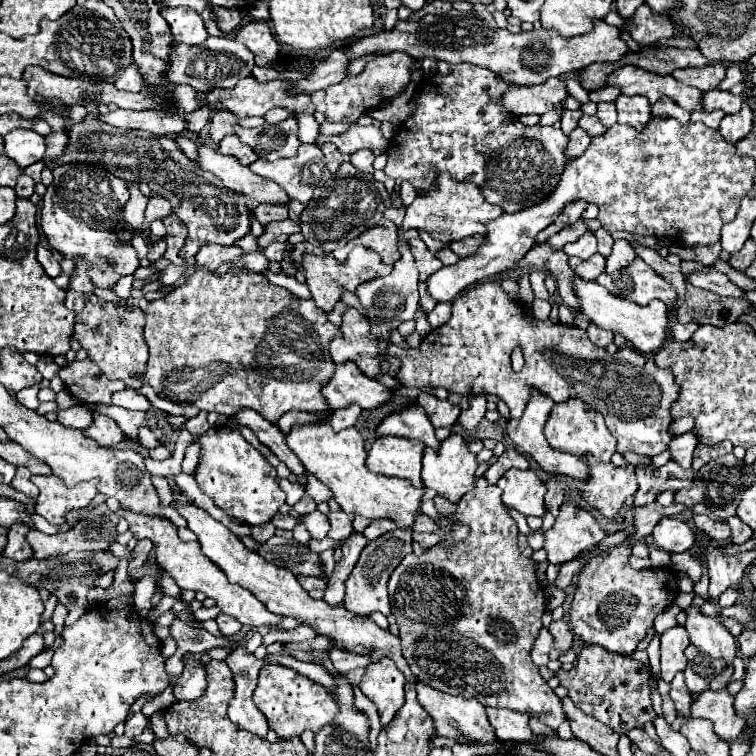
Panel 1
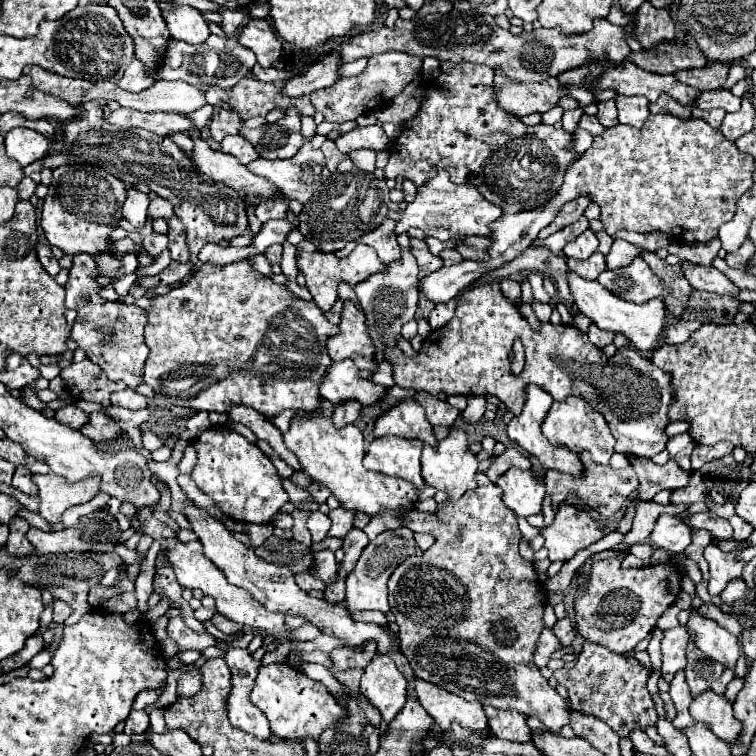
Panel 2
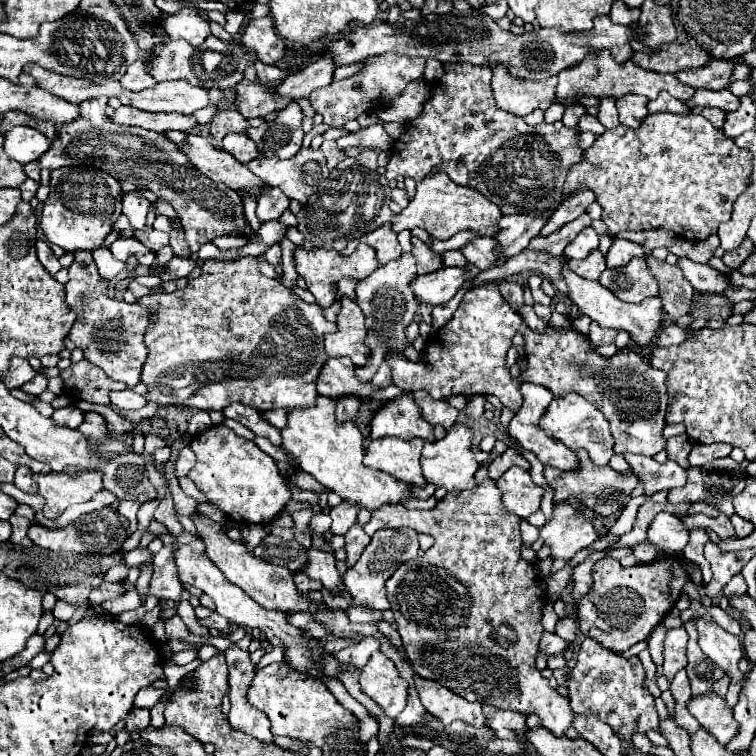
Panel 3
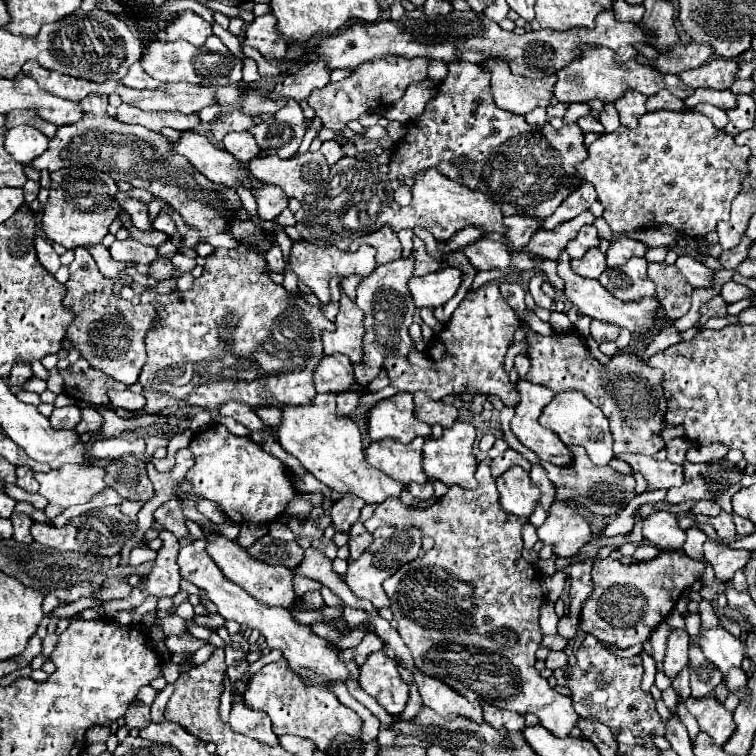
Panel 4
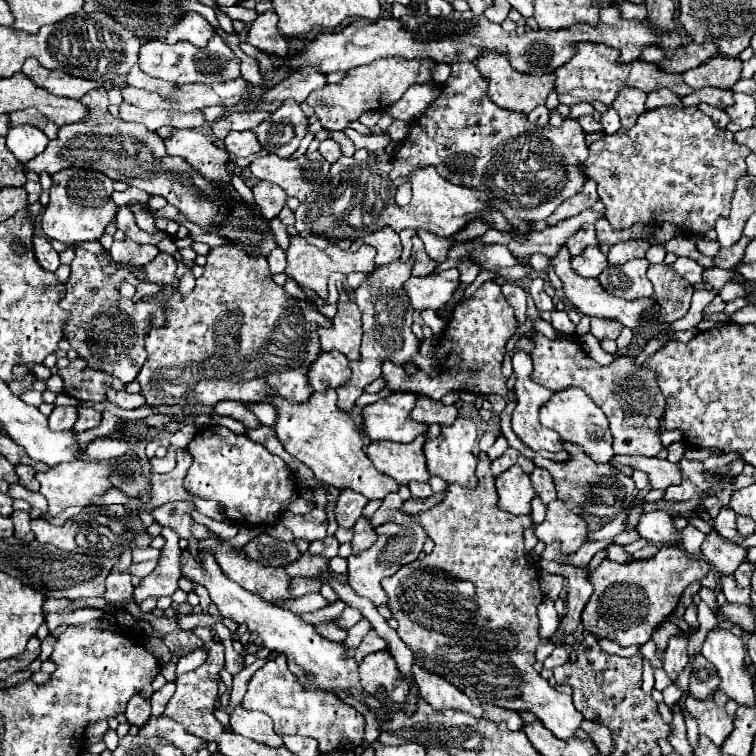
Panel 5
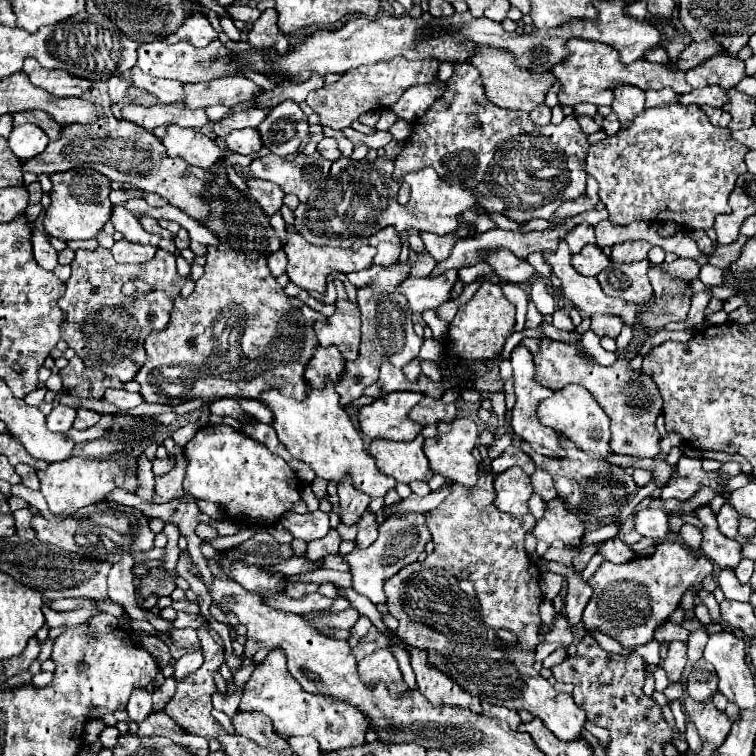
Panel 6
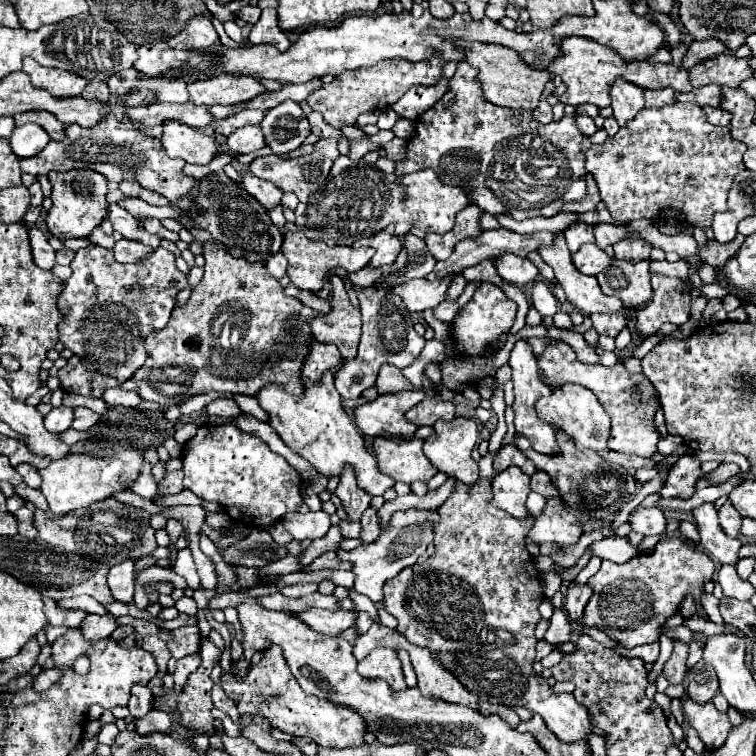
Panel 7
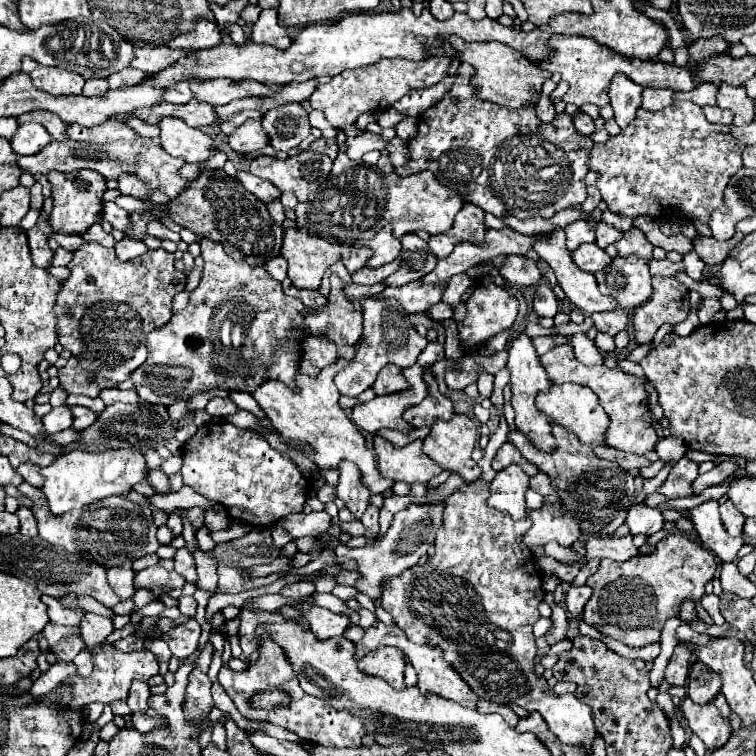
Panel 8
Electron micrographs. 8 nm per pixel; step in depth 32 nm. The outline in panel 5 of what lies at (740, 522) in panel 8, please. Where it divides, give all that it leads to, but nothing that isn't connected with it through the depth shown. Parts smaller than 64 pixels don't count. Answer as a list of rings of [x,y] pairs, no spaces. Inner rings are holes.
[[[722,508],[720,514],[716,516],[716,530],[720,532],[720,536],[734,540],[738,530],[736,530],[736,512],[732,508]]]

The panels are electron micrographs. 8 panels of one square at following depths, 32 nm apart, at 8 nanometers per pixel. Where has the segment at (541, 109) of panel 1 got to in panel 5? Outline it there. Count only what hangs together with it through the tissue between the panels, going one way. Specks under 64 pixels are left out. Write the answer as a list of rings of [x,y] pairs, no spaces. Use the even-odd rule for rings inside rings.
[[[482,54],[482,58],[476,58],[474,64],[478,66],[480,74],[488,82],[488,94],[490,100],[494,100],[496,106],[506,108],[506,110],[516,110],[516,112],[532,112],[536,106],[546,102],[548,92],[554,88],[554,74],[544,74],[544,76],[532,76],[532,74],[518,74],[510,66],[510,58],[506,54]]]

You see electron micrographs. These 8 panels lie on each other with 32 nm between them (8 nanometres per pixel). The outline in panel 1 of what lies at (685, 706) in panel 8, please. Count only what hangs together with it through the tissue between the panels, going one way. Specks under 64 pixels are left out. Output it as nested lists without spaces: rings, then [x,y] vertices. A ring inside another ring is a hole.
[[[706,690],[702,692],[690,706],[690,714],[692,718],[704,718],[710,720],[714,726],[714,732],[730,742],[736,740],[742,730],[744,730],[744,720],[740,716],[736,716],[734,712],[734,698],[726,692],[714,692],[714,690]]]

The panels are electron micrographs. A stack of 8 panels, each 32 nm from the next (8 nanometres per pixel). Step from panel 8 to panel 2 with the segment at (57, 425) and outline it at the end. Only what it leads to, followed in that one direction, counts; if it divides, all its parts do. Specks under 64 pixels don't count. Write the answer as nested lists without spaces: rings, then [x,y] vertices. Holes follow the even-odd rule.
[[[68,404],[68,406],[54,412],[54,420],[60,424],[66,424],[70,428],[80,428],[82,424],[88,422],[88,414],[82,412],[76,404]]]

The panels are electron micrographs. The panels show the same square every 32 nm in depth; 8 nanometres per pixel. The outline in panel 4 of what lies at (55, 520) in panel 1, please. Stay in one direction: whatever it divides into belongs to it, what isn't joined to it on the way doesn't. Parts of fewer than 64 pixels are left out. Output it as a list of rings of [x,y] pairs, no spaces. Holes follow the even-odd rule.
[[[104,462],[62,466],[62,470],[34,474],[34,478],[40,482],[40,494],[48,500],[44,514],[48,518],[54,518],[68,506],[90,502],[94,494],[106,488],[104,476],[106,476]]]

